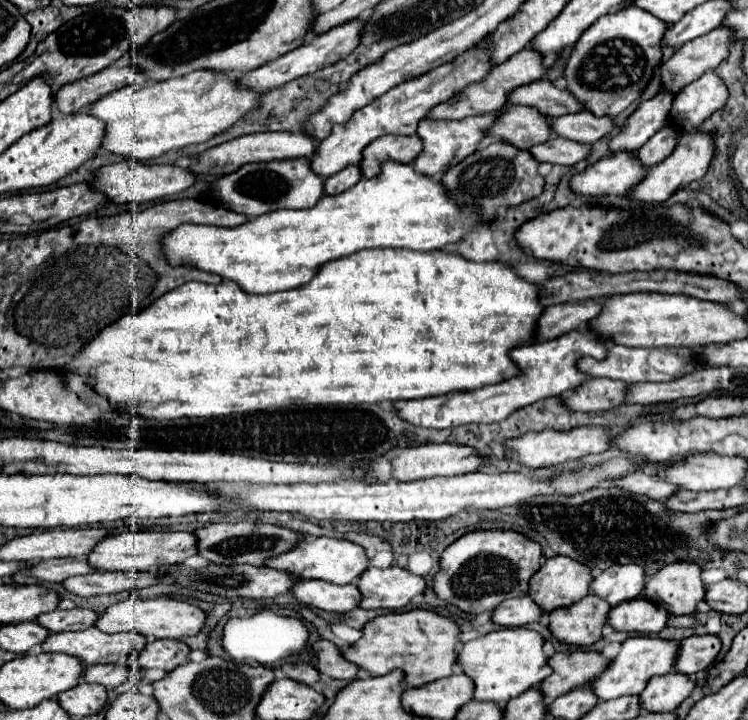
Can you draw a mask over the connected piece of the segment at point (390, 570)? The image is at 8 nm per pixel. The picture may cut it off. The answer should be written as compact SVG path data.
M398 565L376 569L370 567L360 575L358 589L362 593L362 609L404 609L412 597L426 591L426 579Z

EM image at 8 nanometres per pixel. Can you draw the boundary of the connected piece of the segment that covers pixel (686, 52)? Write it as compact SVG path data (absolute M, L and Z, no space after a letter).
M718 27L700 39L692 39L684 47L678 47L676 53L660 65L662 71L662 89L678 95L684 85L690 85L708 71L714 71L724 57L728 57L730 31Z

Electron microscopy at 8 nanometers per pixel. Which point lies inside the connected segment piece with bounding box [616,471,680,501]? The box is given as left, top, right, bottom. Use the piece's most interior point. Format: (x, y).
(643, 482)

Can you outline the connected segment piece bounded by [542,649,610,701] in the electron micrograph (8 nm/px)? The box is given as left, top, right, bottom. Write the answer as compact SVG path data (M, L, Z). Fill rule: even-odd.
M564 651L556 653L548 659L548 665L554 669L554 673L544 679L542 691L546 701L552 701L572 689L588 685L596 675L604 673L608 667L608 659L604 659L598 651Z

